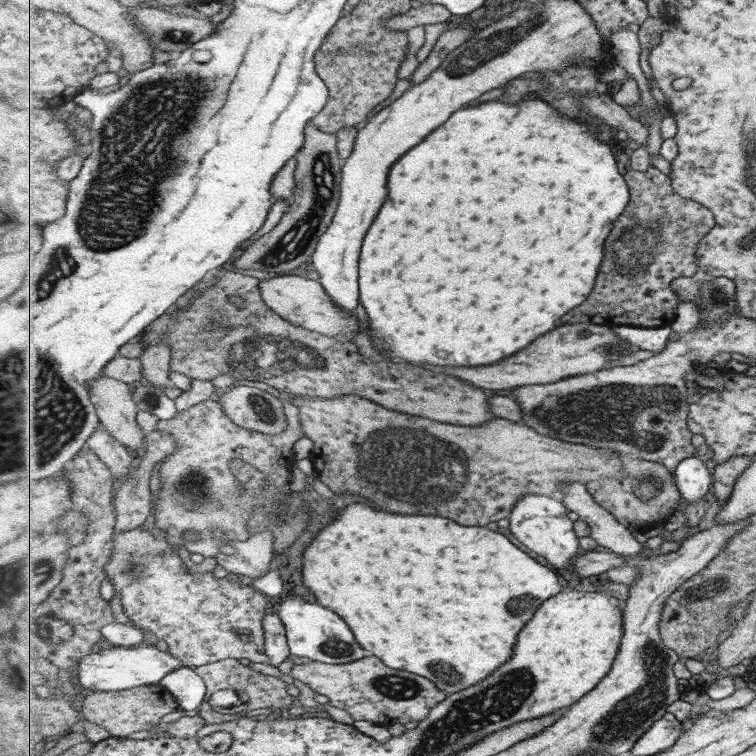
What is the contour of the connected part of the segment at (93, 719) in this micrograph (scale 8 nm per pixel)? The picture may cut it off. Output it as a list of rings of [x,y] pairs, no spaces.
[[[159,685],[135,687],[130,691],[94,692],[82,706],[85,720],[105,728],[112,737],[127,737],[135,732],[152,733],[161,725],[161,718],[181,710],[175,696]]]

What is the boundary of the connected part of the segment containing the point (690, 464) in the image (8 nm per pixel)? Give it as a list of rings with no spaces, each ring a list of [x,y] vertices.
[[[695,456],[679,463],[675,470],[675,476],[685,506],[703,498],[711,490],[711,486],[713,487],[713,475],[709,466],[707,463],[705,464],[705,460]]]

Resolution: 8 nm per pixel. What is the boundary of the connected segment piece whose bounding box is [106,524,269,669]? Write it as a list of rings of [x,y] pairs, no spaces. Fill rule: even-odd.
[[[155,524],[153,528],[146,527],[144,525],[135,530],[117,531],[114,535],[117,543],[114,556],[106,567],[115,588],[121,594],[121,606],[130,622],[148,632],[153,639],[164,640],[169,651],[179,656],[186,667],[194,669],[226,658],[269,663],[266,628],[262,627],[262,619],[267,616],[267,596],[250,585],[231,582],[227,576],[215,578],[213,572],[189,572],[178,552],[171,552],[171,536]]]

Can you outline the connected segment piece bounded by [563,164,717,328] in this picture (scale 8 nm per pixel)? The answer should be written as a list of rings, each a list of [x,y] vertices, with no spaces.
[[[653,164],[645,172],[629,169],[624,174],[630,188],[630,206],[623,216],[615,222],[611,236],[607,238],[607,260],[603,260],[603,272],[599,272],[599,292],[593,292],[571,314],[563,316],[567,324],[599,324],[613,326],[641,326],[645,328],[663,328],[669,326],[679,308],[679,298],[671,290],[675,278],[691,277],[699,270],[699,244],[715,228],[715,216],[710,208],[675,192],[673,180],[666,172]]]

